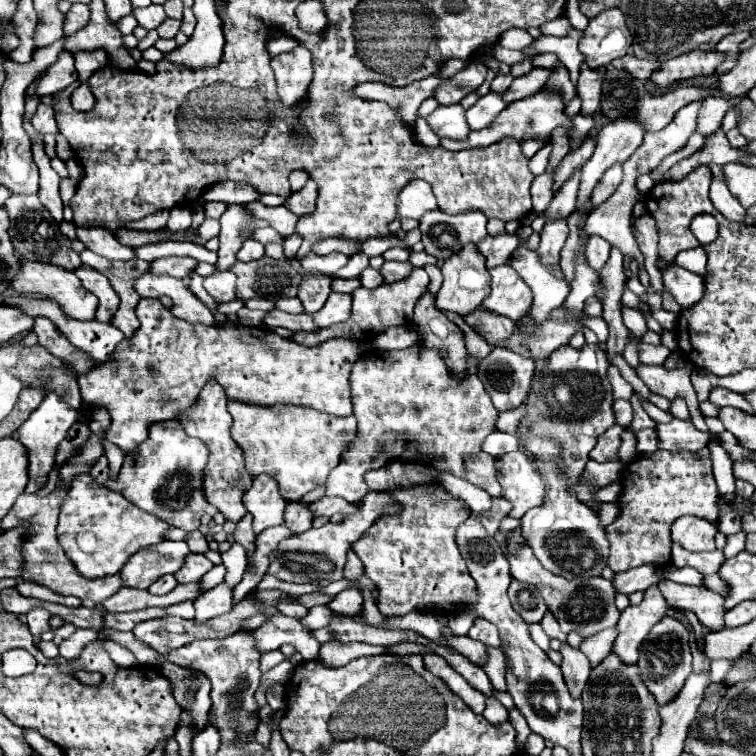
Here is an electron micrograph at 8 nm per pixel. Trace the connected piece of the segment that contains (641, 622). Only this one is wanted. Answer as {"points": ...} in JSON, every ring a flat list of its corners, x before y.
{"points":[[650,586,644,592,644,600,638,606,628,606,620,620,618,620,618,638,614,642,614,652,620,656,626,664,638,662,638,648,648,636,648,632,658,624,666,614,670,606,664,602,662,592,658,592,656,586]]}

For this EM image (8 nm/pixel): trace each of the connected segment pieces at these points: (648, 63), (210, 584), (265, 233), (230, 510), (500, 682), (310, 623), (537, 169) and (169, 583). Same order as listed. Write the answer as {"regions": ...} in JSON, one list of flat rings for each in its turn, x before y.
{"regions":[[[626,54,618,60,612,62,616,68,622,68,626,72,630,72,634,78,638,80,648,80,652,76,652,72,656,72,660,68,658,62,652,62,652,60,640,60,636,58,634,54]],[[223,564,215,565,200,580,202,592,206,592,224,581,226,569]],[[270,226,268,228,258,228,254,234,252,234,254,240,262,242,262,244,268,244,268,242,278,242,282,244,282,236,278,236,278,232,274,232]],[[208,382,200,394,198,404,194,404,194,408,188,408,186,412,182,412,182,416,178,420,182,422,188,436,196,436,196,438,204,440,210,448,210,460,204,470,204,492,206,492,208,502,214,504,226,516,226,520,238,522,246,514,242,496,250,488,252,476,246,472,242,448,238,448,238,444,230,438,232,416,226,410,226,402,228,402,228,398,222,392,222,388,214,382]],[[487,646,488,660,482,666,492,686,498,691,507,691,506,684,506,658,502,656,502,650]],[[314,606,308,610,308,614,302,618,302,624,306,624,308,628,316,630,316,628,326,628,330,622,332,612,326,606]],[[546,144,542,150,538,150,532,158,530,158,530,170,538,176,546,170,546,164,548,164,548,158,550,158,550,152,552,152,552,144]],[[166,574,166,576,162,576,158,582,154,582,154,584,152,584,148,590,150,590,152,594,162,596,162,594,166,594,166,592,172,592,176,586,178,586,176,578,174,578,172,574]]]}

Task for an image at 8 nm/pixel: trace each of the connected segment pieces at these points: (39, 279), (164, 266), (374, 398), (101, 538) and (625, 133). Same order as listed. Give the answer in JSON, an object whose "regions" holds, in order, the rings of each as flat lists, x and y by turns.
{"regions":[[[20,260,18,276,10,282,10,286,18,294,42,294,46,298,56,300,70,318,76,318,76,320,94,320,98,298,94,294,86,292,86,288,82,286,82,282,76,278,74,272,70,272,70,270,62,268,62,266,40,264,36,260]],[[162,258,150,264,150,272,154,274,170,274,176,278,182,278,188,286,188,274,194,270,196,262,192,258]],[[414,344,406,350,370,350,366,356,362,356,354,364,350,374,354,416,358,418,358,434,350,448,344,452,342,464,328,476,326,496,340,496,344,500,358,502,368,492,364,474,368,470,382,468,388,460,394,458,418,462,422,456,428,456,434,468,450,472,458,478,466,478,464,456,478,454,482,450,482,442,490,432,496,430,494,422,498,418,498,410,490,404,490,396,478,380,478,366,480,360,470,356,466,376,462,380,456,380,446,366,442,354,422,344]],[[90,474,74,478,60,506,56,526,58,540,66,556,74,562,84,578,118,574,134,552,162,542,166,530,170,530,170,526,164,520,142,512,140,508,130,504,120,492,96,484]],[[630,116,614,120,598,132,596,150,592,158,584,164,580,176,580,190,578,190,580,210,584,210,584,202,590,198,592,188,602,178,606,168,610,168,614,162,628,160,638,150,644,132,646,126,640,120,632,120]]]}

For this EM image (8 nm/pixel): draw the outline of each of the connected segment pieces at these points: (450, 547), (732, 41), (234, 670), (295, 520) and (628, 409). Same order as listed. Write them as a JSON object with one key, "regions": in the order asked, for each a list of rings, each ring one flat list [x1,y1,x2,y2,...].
{"regions":[[[440,484,396,488,388,492,388,496,400,504,400,510,396,514,378,518,368,528,368,532,378,532,378,534,364,534,358,542,352,544,352,550,364,564,364,576,368,576,378,588,378,610,384,616,404,616,416,610,450,613,460,609,460,606,463,610,474,608,478,602,476,584,468,574,468,568,454,540,458,524,462,524,462,520,466,520,468,516,464,502,458,500,454,494,446,492,446,488,442,488]],[[740,32,740,34,734,34,734,36,724,36,718,44,716,44,716,50,720,52,726,52,728,58,732,58,734,54,738,54,738,46,742,40,746,40,750,36,750,32]],[[240,630,236,634,230,634,226,638,202,638,194,640,168,656,170,662,180,664,182,668,194,668,196,672,202,672,212,682,212,712,216,714,214,724,218,726,222,740,232,740,240,732,254,732,258,726,258,720,252,718,256,710,254,692,260,684,260,652,254,646,254,632,252,630]],[[288,502,284,520,286,520,286,526,294,534,306,532,310,528,310,524,312,524,312,518,314,518,314,514,306,508,306,504,302,504,302,502]],[[614,400,614,412,616,412,616,424,620,426,630,426,633,419,633,409,629,400]]]}

